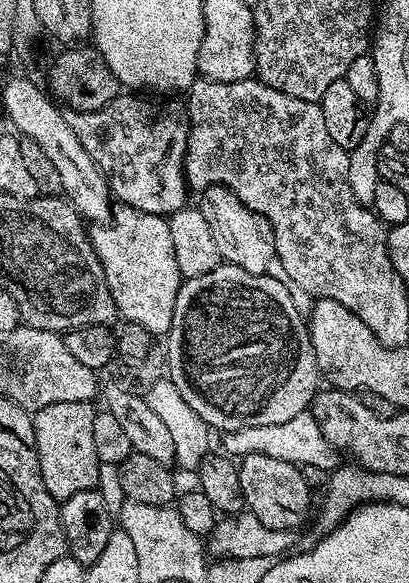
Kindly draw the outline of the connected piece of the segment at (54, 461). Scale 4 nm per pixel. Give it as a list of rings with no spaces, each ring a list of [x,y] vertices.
[[[93,402],[82,403],[50,403],[50,407],[35,410],[32,426],[36,440],[36,454],[42,471],[42,483],[46,483],[46,491],[57,503],[70,499],[70,495],[78,495],[78,491],[97,488],[100,484],[100,460],[94,451],[94,419],[98,409]]]

